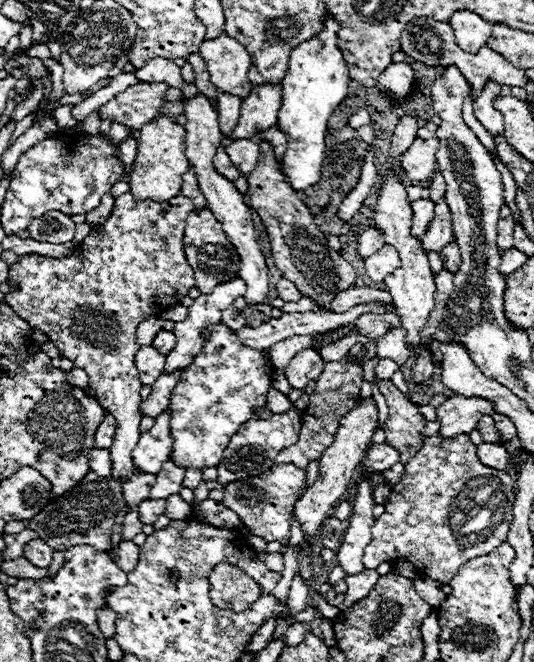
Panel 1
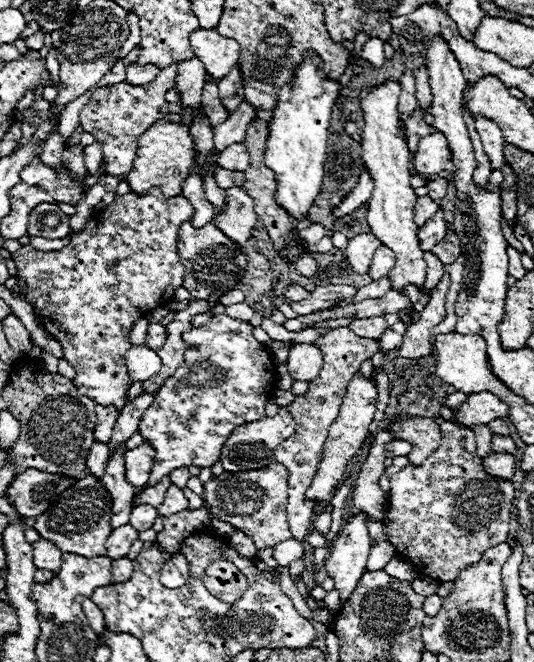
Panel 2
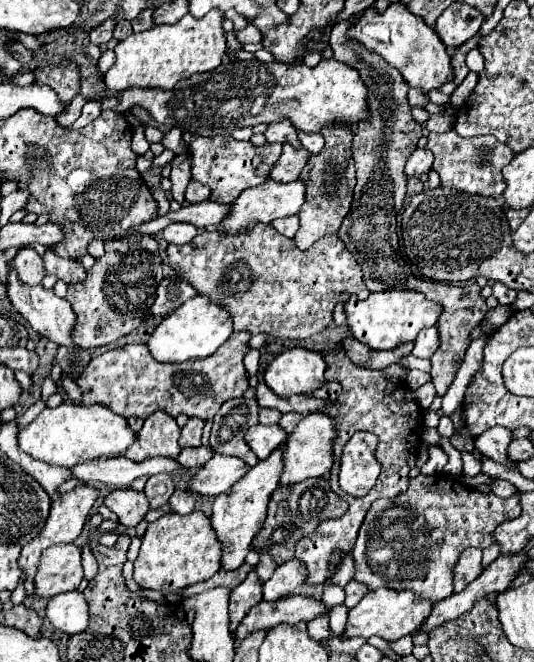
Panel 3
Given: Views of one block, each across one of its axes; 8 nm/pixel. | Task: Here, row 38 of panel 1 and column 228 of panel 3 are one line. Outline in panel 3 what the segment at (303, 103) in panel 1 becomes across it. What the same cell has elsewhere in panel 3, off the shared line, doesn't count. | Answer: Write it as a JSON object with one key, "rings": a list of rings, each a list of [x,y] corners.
{"rings":[[[194,296],[176,308],[168,318],[164,318],[154,334],[148,340],[148,348],[158,362],[186,362],[190,358],[208,358],[212,356],[232,334],[232,316],[230,312],[210,302],[208,296]]]}

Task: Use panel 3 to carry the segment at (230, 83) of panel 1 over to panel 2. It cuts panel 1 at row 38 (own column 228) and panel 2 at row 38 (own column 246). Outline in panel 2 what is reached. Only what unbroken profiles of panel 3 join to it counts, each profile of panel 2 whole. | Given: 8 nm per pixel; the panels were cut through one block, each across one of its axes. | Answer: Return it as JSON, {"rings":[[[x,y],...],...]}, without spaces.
{"rings":[[[198,28],[190,34],[190,46],[194,56],[204,64],[206,72],[216,82],[226,76],[234,64],[238,64],[238,42],[220,36],[216,30]]]}

